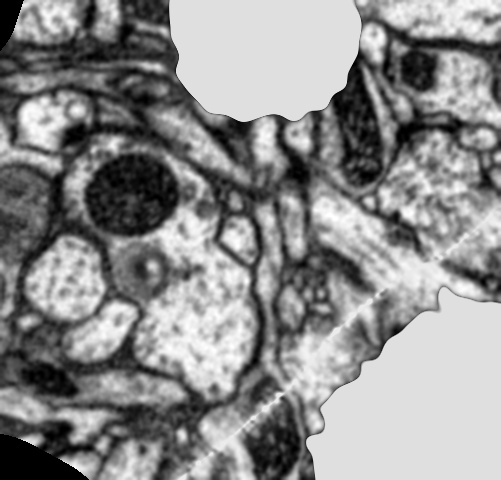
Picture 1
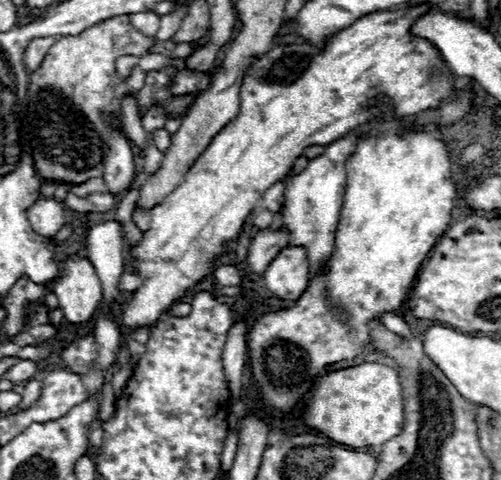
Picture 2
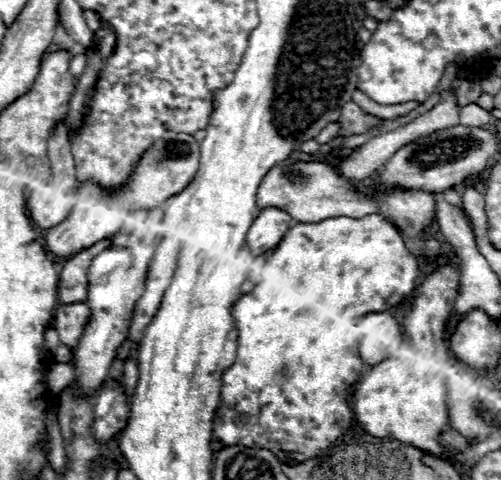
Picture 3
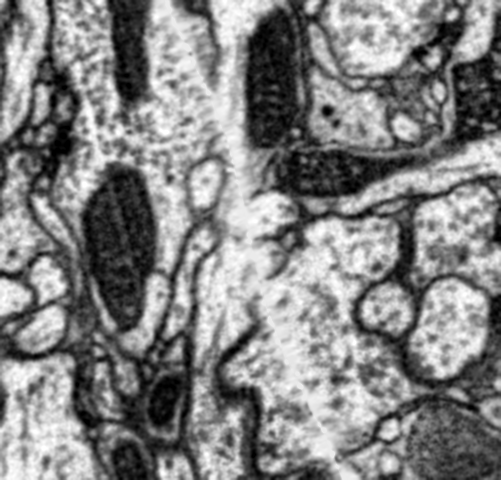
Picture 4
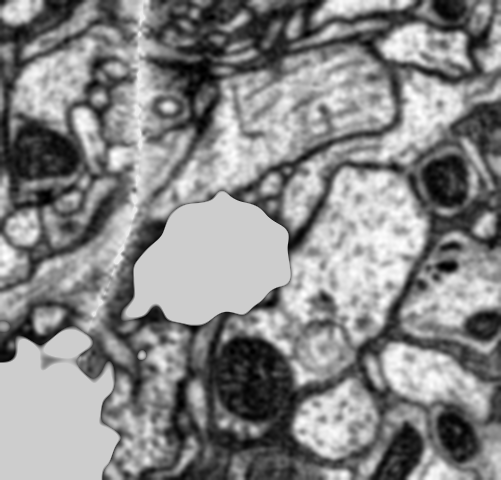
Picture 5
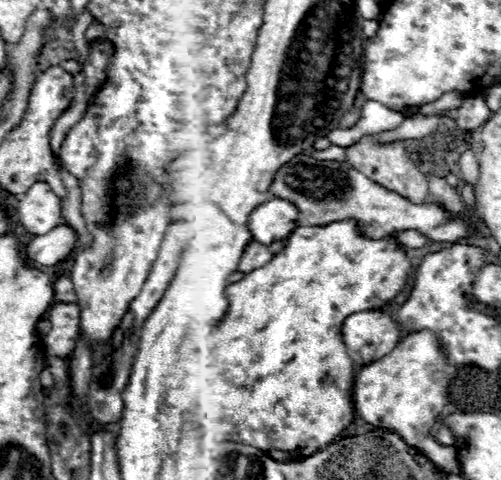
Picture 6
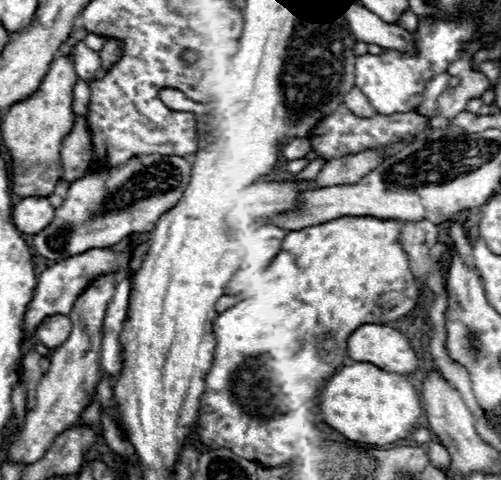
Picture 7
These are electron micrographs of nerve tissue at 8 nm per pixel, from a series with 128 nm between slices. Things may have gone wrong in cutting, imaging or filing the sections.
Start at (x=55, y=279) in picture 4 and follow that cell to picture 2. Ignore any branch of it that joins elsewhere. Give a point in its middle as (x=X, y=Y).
(x=47, y=216)

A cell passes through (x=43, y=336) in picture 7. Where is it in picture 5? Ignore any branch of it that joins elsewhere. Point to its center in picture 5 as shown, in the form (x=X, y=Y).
(x=46, y=318)

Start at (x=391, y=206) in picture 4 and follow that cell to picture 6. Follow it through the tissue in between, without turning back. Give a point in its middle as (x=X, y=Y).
(x=414, y=239)

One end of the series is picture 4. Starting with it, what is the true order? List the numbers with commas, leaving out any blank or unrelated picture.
4, 6, 3, 7, 1, 5, 2

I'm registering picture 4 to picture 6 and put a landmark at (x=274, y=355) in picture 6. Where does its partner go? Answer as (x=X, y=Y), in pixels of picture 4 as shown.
(x=311, y=347)

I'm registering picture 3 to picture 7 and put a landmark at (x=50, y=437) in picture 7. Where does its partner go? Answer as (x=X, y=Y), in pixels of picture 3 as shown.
(x=72, y=428)

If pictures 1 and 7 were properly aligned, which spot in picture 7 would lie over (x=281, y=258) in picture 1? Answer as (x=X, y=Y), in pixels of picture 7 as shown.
(x=265, y=212)

